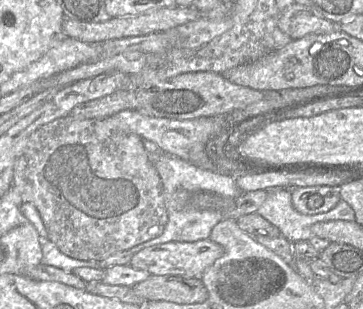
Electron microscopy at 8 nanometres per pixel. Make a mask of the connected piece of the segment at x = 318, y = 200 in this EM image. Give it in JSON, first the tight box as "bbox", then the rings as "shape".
{"bbox":[291,186,340,215],"shape":[[[307,186],[298,187],[291,192],[294,209],[305,215],[325,213],[334,208],[339,201],[340,186]]]}

